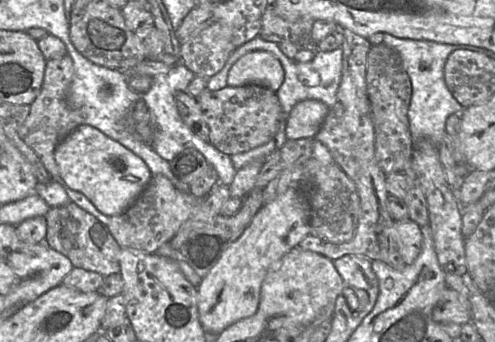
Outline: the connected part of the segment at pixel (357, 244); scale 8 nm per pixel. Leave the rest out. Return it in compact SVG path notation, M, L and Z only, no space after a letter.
M338 27L344 33L342 49L342 76L337 90L337 101L330 107L325 120L314 140L324 144L337 164L355 183L360 198L360 216L356 233L352 240L335 244L308 235L298 245L304 250L319 253L331 260L345 255L357 254L372 261L383 261L395 269L405 266L400 254L388 237L392 219L387 210L387 175L379 167L375 157L375 127L373 106L366 83L366 65L372 47L368 38L363 38L349 30Z

